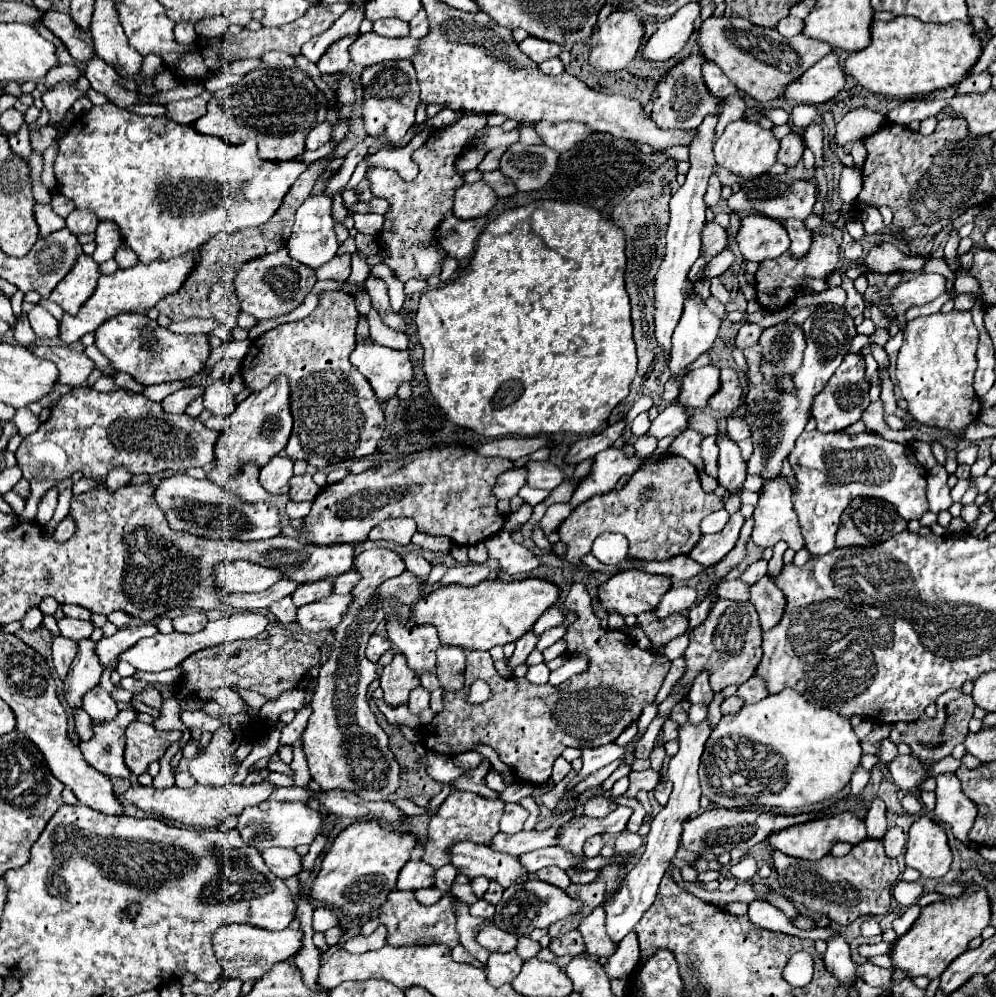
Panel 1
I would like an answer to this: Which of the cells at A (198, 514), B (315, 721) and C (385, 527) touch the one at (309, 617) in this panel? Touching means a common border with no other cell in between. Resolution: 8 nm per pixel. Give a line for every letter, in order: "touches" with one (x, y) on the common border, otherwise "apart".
A: apart
B: touches (344, 614)
C: apart

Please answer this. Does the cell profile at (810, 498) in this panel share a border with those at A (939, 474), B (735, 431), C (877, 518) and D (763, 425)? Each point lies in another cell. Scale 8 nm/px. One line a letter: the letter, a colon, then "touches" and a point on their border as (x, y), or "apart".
A: touches (926, 490)
B: apart
C: touches (867, 496)
D: touches (794, 444)

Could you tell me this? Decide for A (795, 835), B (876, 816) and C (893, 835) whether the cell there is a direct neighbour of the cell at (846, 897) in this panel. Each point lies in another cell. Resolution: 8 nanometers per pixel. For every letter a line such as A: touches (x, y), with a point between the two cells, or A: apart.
A: touches (799, 858)
B: touches (874, 838)
C: touches (885, 851)

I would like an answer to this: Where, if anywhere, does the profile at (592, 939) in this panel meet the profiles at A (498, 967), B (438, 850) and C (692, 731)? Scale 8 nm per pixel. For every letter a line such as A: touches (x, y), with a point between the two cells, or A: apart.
A: apart
B: apart
C: touches (605, 926)

